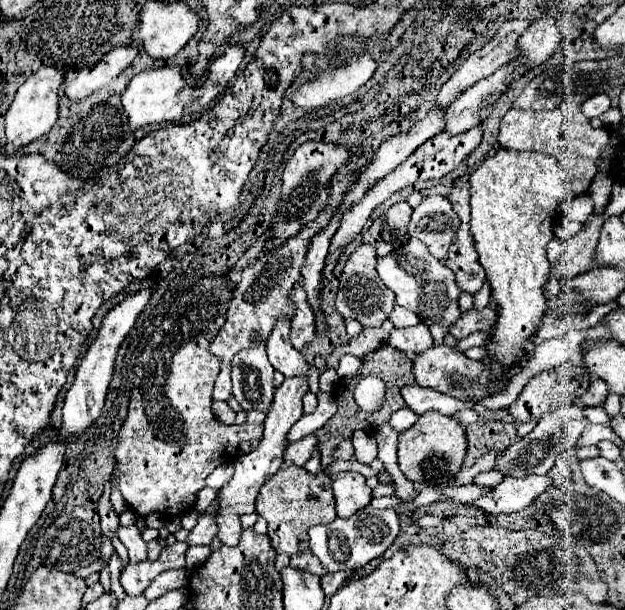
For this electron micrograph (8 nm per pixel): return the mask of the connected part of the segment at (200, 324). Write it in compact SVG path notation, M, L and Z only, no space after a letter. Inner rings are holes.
M227 276L195 284L151 334L137 360L129 414L119 430L115 458L121 472L117 486L127 506L141 518L153 512L165 518L191 510L197 492L205 488L205 478L223 463L235 462L223 458L237 457L241 442L263 438L262 425L225 426L211 410L219 362L211 356L209 344L225 322L233 288Z

